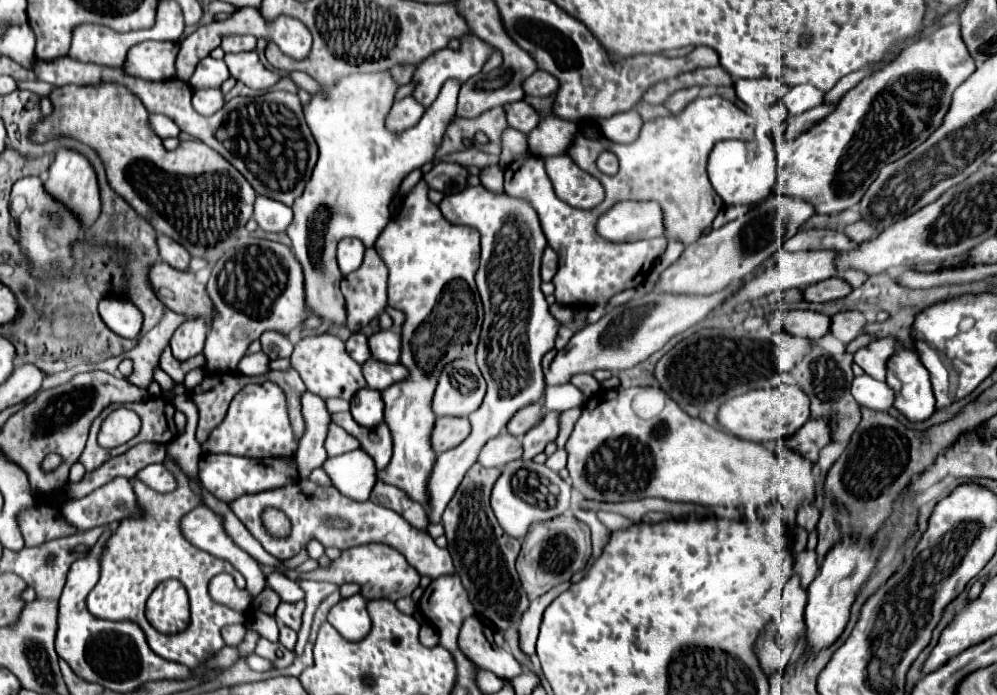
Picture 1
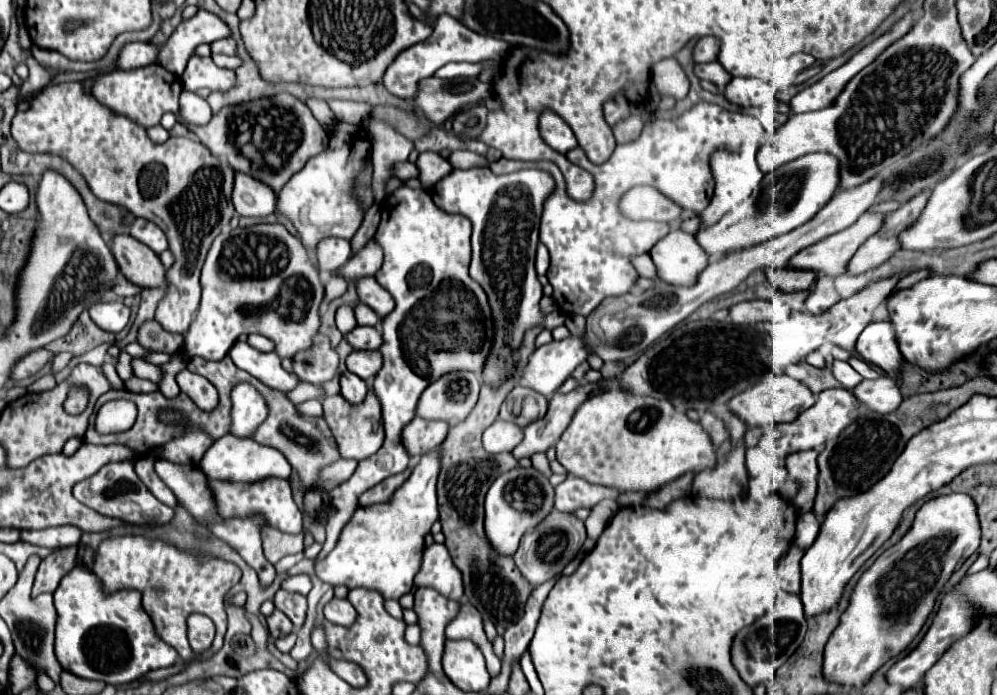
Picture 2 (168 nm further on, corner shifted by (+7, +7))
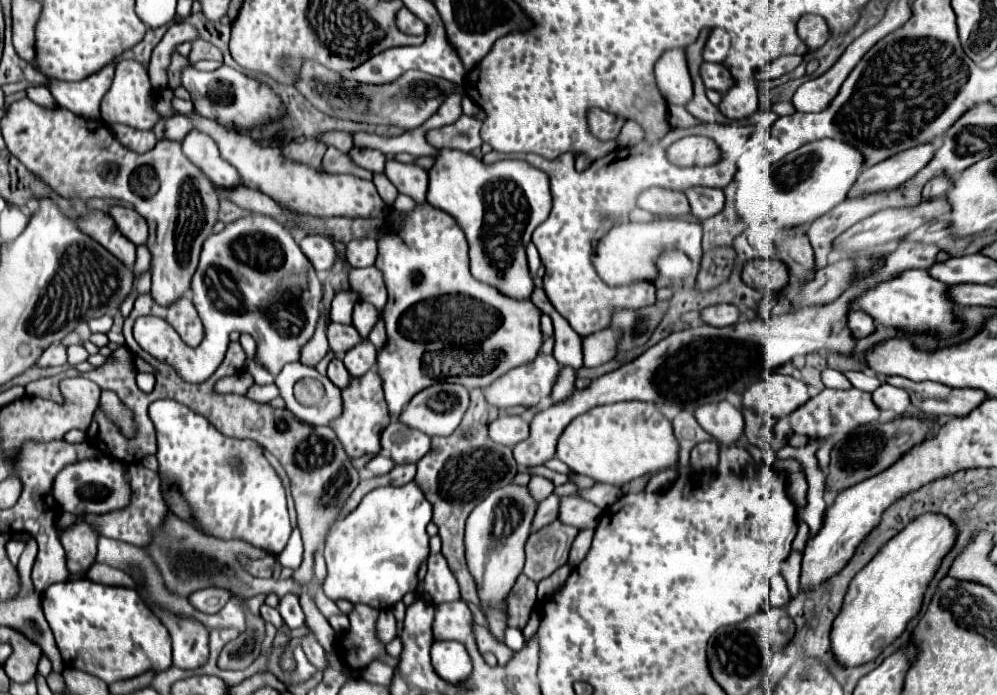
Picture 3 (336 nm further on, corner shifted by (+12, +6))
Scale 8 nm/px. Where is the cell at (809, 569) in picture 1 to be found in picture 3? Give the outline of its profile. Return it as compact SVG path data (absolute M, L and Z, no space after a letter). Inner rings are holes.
M774 575L770 581L770 593L766 597L764 609L778 609L790 603L790 591L786 587L786 581L782 575Z

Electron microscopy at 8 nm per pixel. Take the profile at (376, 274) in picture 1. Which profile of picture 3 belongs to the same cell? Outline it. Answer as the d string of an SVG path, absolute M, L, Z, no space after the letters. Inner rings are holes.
M356 239L346 245L346 259L352 267L370 267L378 255L378 243L372 239Z

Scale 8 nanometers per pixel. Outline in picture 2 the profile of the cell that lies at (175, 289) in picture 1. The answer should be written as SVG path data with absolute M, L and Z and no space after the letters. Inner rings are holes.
M117 234L111 240L111 252L121 274L141 288L167 288L165 266L159 256L129 234Z

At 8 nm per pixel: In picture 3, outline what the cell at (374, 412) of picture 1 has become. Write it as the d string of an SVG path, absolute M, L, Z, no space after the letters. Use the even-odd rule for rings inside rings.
M332 359L332 361L330 361L330 365L328 365L328 379L330 379L336 387L340 387L340 389L344 389L344 385L348 385L350 373L346 371L346 367L344 367L344 363L342 363L340 359Z

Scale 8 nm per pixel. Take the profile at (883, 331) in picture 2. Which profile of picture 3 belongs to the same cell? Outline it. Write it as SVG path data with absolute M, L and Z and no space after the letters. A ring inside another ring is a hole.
M850 309L848 311L848 327L854 333L854 337L860 339L860 337L866 337L868 333L874 331L874 321L862 309Z

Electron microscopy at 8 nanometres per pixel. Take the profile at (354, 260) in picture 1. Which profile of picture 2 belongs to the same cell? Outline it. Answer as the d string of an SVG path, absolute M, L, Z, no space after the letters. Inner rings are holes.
M325 238L317 246L319 277L325 287L335 270L347 264L351 258L351 242L345 238Z

